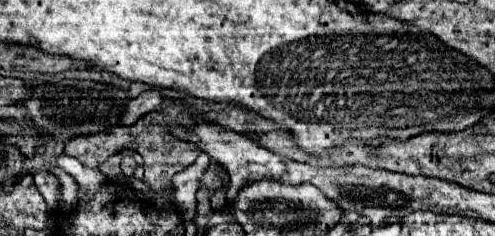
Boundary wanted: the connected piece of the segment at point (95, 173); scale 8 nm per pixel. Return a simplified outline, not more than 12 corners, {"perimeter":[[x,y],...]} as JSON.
{"perimeter":[[57,156],[57,166],[71,174],[85,194],[105,182],[99,170],[85,168],[79,160]]}

